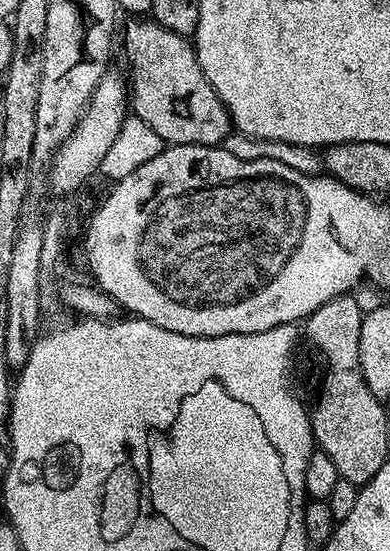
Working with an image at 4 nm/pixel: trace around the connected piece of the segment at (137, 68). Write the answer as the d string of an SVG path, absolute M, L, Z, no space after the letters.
M138 17L126 27L126 59L130 62L128 103L133 114L152 125L166 145L217 147L225 144L232 131L230 114L204 77L193 42L159 23L146 21Z

